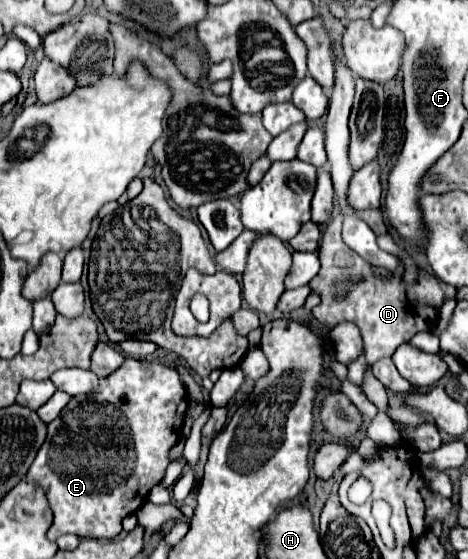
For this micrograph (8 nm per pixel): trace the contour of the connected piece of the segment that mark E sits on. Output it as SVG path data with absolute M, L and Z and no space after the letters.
M124 358L118 370L100 380L96 392L70 398L60 416L48 424L46 442L38 450L26 476L28 482L44 490L54 512L54 522L48 530L52 542L62 534L112 540L122 532L122 518L134 514L148 500L148 492L162 480L170 464L168 452L180 438L180 428L188 410L186 394L176 368L150 360Z

